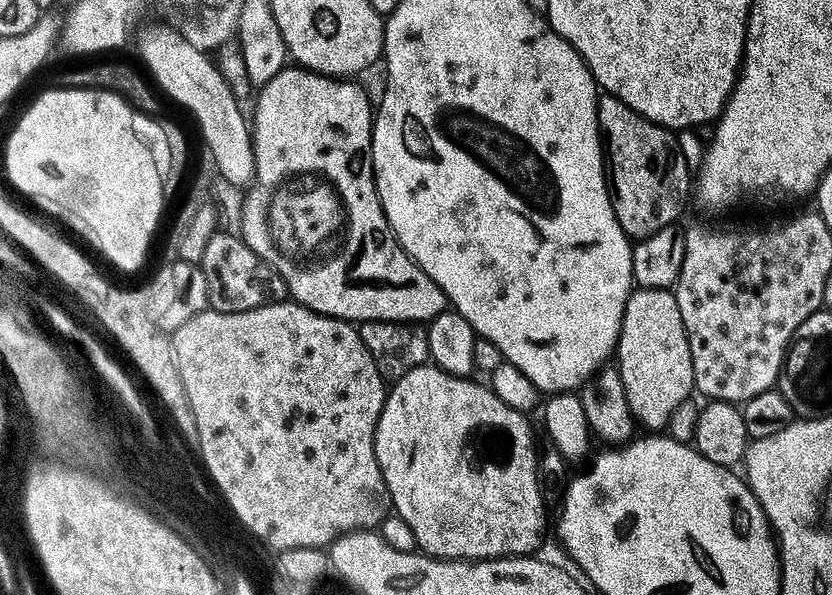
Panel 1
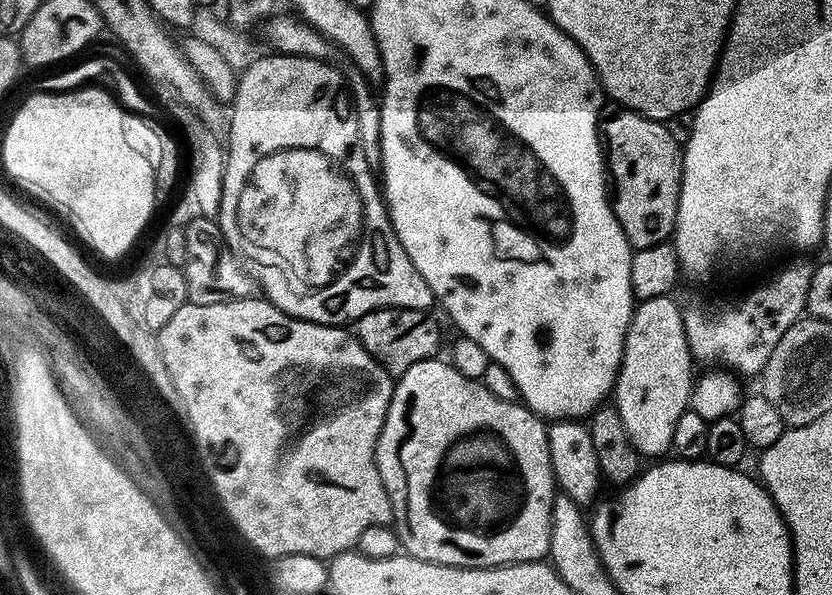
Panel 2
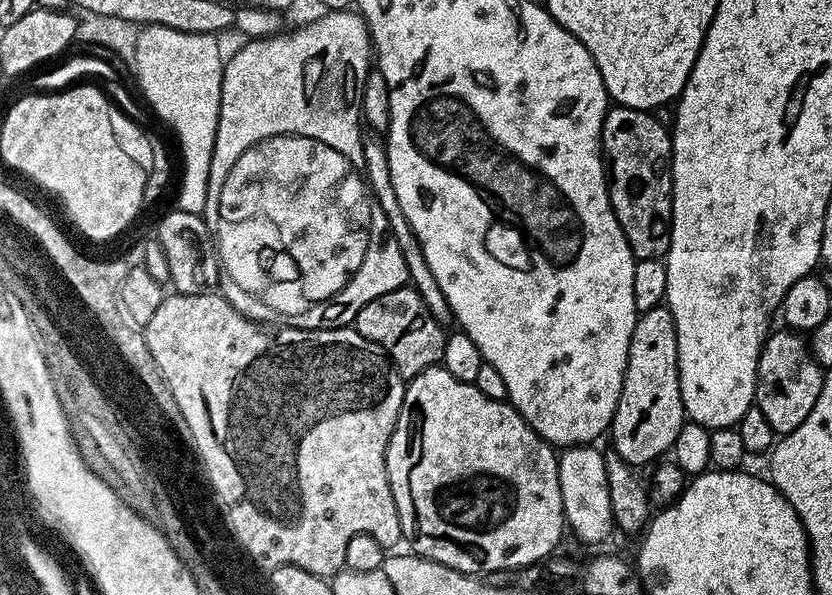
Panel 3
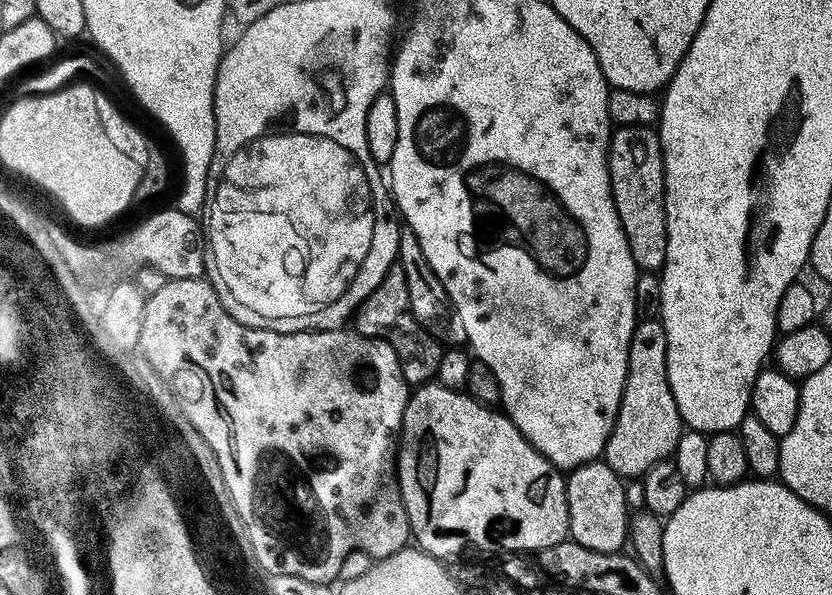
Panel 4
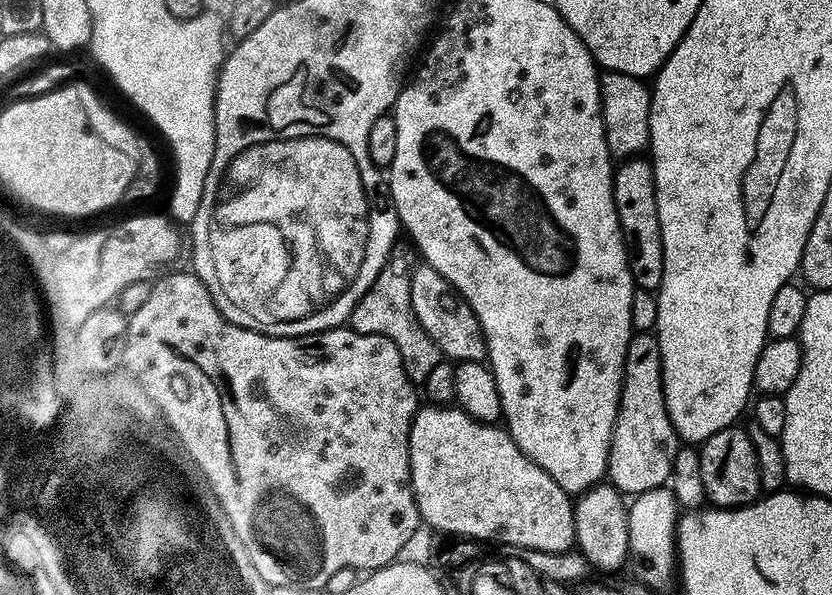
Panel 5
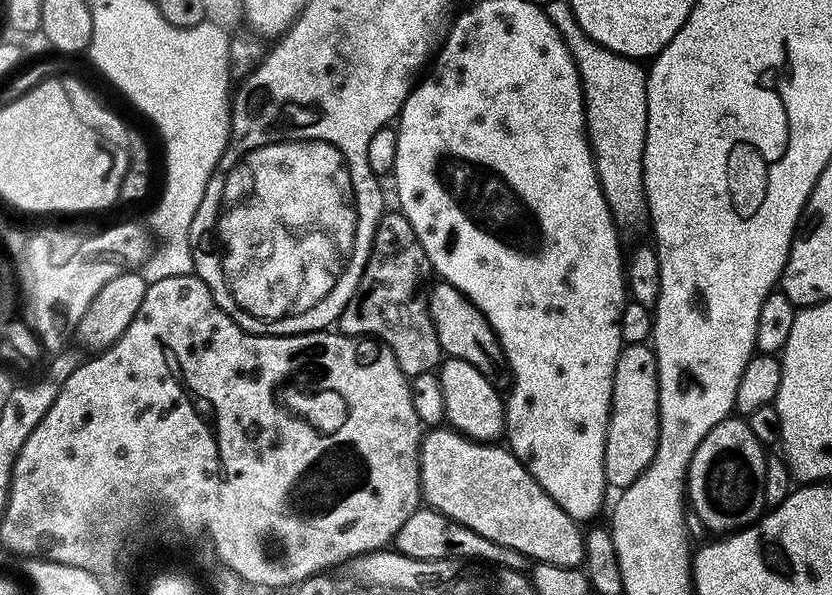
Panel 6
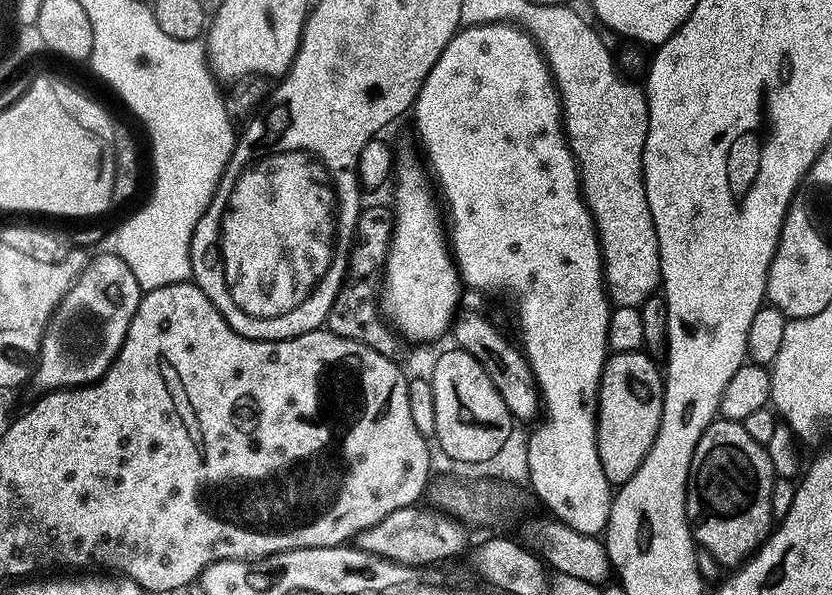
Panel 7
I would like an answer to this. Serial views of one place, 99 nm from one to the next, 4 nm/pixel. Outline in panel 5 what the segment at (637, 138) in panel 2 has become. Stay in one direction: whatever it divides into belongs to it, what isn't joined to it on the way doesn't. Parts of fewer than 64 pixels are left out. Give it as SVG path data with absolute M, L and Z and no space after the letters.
M628 158L615 169L612 178L612 197L616 203L616 214L620 217L620 230L626 241L628 268L632 279L644 288L659 289L664 273L664 251L658 226L658 202L652 177L652 166L647 159Z

